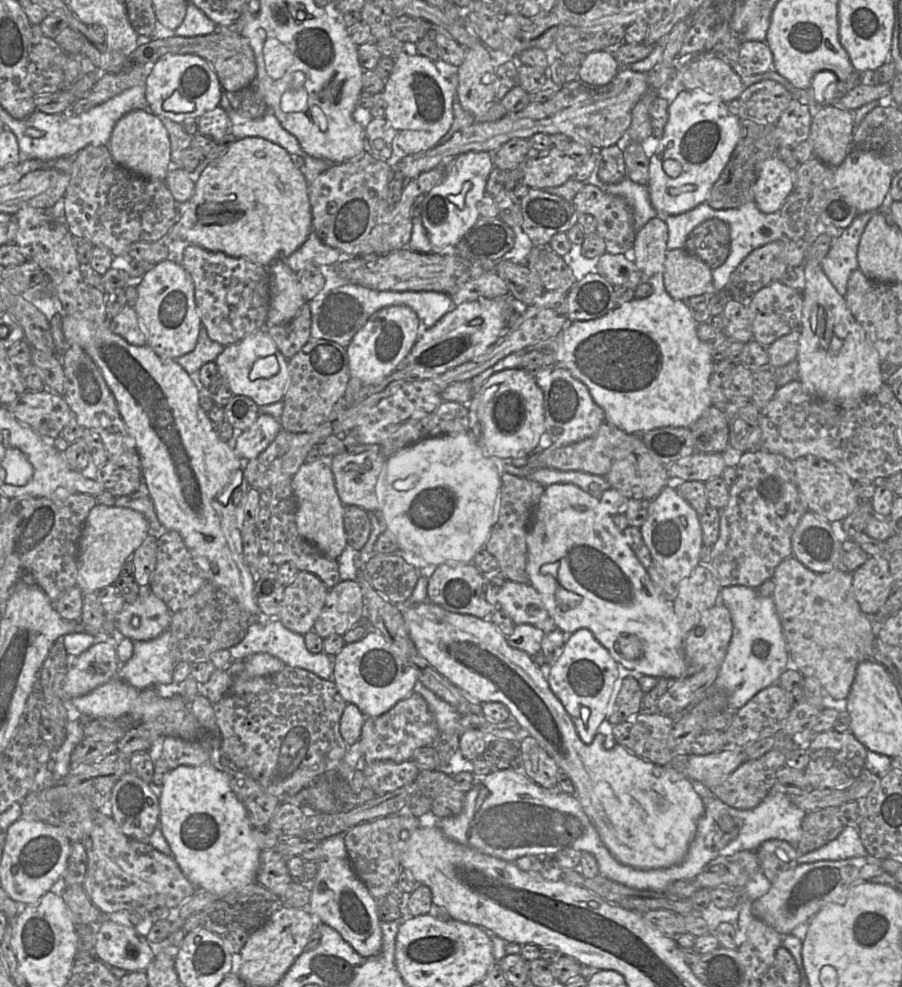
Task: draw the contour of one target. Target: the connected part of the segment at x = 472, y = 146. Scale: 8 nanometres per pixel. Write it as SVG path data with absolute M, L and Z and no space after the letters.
M630 67L620 68L612 81L600 88L587 87L579 83L577 79L564 85L546 102L530 102L523 110L506 113L497 121L476 121L455 132L443 144L427 151L405 155L398 162L396 171L401 173L406 184L410 179L438 166L446 170L453 159L461 154L471 151L496 151L513 138L530 139L536 133L545 133L550 136L564 134L578 144L600 151L618 144L631 125L634 106L649 89L647 74L637 72Z

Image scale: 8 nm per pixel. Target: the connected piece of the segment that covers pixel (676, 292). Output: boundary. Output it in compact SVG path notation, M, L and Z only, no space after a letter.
M685 248L666 252L663 277L666 291L677 300L716 292L712 269Z

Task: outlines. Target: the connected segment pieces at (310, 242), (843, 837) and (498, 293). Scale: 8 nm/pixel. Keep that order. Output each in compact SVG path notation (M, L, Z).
M311 232L303 245L285 261L298 274L307 265L336 265L347 259L352 257L345 256L339 250L324 244L314 232Z
M845 826L839 836L828 844L812 852L799 855L797 863L813 863L817 861L838 861L853 857L867 857L858 827Z
M486 271L464 282L455 292L448 294L455 306L479 298L493 299L508 295L504 280L495 271Z

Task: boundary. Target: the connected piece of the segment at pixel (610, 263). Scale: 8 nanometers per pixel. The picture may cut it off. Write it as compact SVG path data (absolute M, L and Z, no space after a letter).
M609 254L599 258L597 271L613 286L628 286L636 290L642 283L642 273L629 254Z

